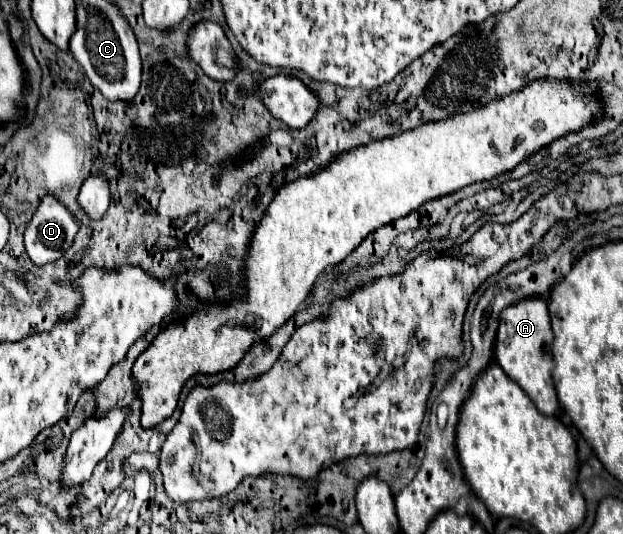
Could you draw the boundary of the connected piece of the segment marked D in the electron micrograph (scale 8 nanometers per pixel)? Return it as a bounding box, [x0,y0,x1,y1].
[25,195,79,265]

